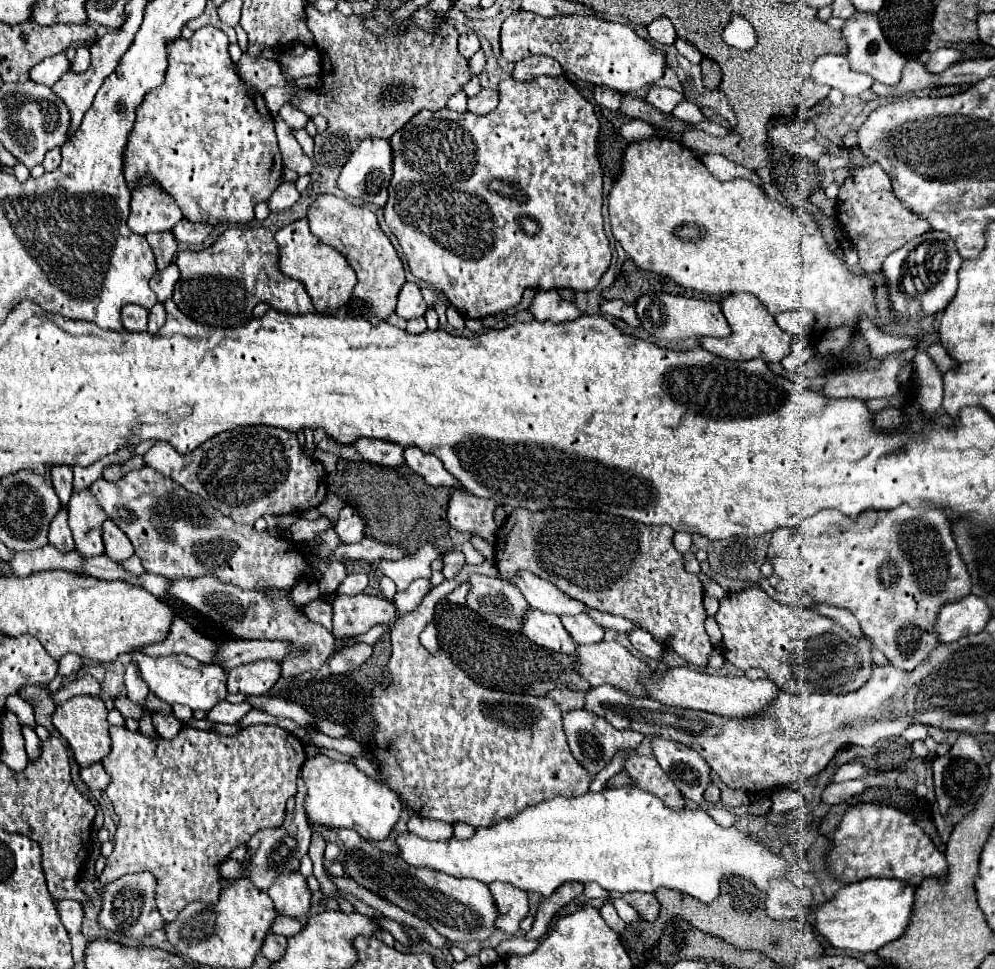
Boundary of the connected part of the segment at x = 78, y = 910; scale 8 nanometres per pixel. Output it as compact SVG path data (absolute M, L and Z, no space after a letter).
M55 899L55 905L57 905L61 923L67 929L67 933L69 935L81 933L81 921L83 921L83 907L81 907L81 903L71 901L71 899L67 899L67 901Z

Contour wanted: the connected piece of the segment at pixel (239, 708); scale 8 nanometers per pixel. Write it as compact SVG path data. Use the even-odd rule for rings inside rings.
M221 701L221 705L215 705L209 713L207 713L207 721L215 721L215 723L235 723L239 719L243 719L243 715L247 715L251 711L251 705L245 701L245 703L239 703L239 705L233 705L233 703L227 703L227 701Z

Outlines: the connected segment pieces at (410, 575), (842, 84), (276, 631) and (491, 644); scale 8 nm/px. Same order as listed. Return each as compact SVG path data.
M423 545L415 555L399 561L375 561L375 571L385 573L397 583L397 591L403 591L409 587L411 581L419 577L431 577L431 561L441 557L439 549L433 545Z
M825 55L813 63L813 81L839 89L847 97L861 95L873 83L867 73L857 73L851 69L845 55Z
M201 575L193 579L173 579L167 593L203 613L219 629L225 627L225 633L233 639L277 639L291 643L291 653L279 661L281 677L295 677L305 671L315 671L335 653L333 633L307 619L307 615L299 605L295 605L295 601L289 597L289 591L285 589L241 589L233 583L223 583L213 575Z
M441 599L435 605L433 623L437 627L441 649L483 687L545 697L557 687L579 687L585 683L585 679L575 673L575 655L559 655L539 647L521 633L497 629L487 621L481 621L481 617L477 617L467 605L455 605Z

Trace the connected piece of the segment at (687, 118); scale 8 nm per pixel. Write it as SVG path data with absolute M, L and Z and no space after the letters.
M683 99L683 101L675 107L673 115L675 115L677 119L685 121L685 123L691 123L691 125L703 121L703 113L701 113L701 109L699 109L693 101L689 101L689 99Z

